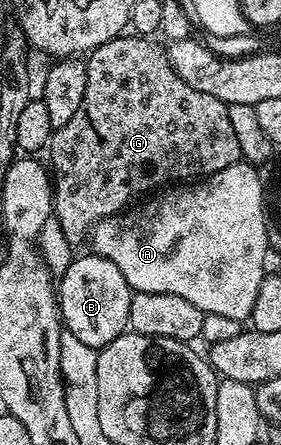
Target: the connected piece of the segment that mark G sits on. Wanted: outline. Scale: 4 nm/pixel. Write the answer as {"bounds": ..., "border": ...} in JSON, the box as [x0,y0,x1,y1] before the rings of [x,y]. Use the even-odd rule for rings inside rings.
{"bounds":[49,33,240,245],"border":[[[124,33],[90,52],[85,59],[85,101],[73,121],[55,128],[52,134],[49,167],[53,172],[53,218],[73,245],[79,245],[82,239],[84,242],[101,220],[130,208],[138,195],[146,196],[162,188],[163,182],[171,185],[176,181],[195,181],[240,162],[228,104],[193,89],[193,85],[185,85],[173,65],[169,65],[166,50],[155,42],[151,37]]]}

